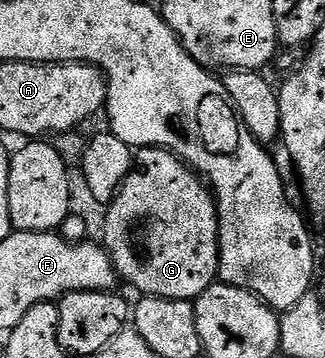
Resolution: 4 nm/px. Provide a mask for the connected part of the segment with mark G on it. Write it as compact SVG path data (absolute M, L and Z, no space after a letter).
M145 147L137 150L134 155L134 166L126 177L126 181L120 186L120 192L115 199L107 204L104 215L104 239L103 246L112 259L112 264L116 266L116 274L121 280L124 279L132 287L137 287L141 296L153 295L159 299L186 299L194 301L202 292L217 282L220 270L220 218L216 215L216 200L205 180L197 175L187 163L176 158L171 151L165 151L158 147Z

